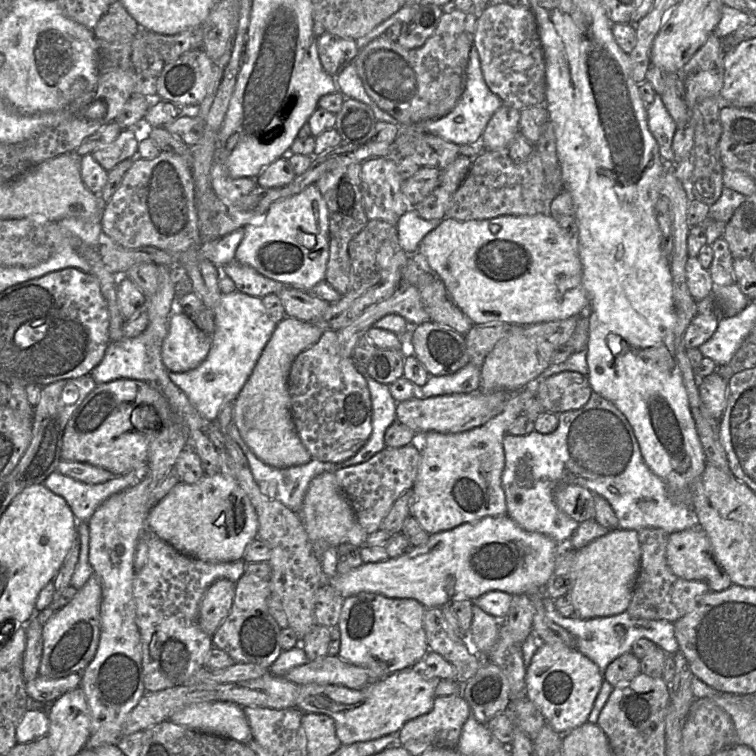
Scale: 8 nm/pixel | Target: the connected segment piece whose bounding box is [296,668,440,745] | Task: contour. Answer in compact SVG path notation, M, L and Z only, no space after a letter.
M418 668L396 671L362 690L342 685L300 685L296 708L303 713L330 716L342 745L366 742L389 734L397 734L403 725L428 713L434 704L435 689L440 679L426 679Z

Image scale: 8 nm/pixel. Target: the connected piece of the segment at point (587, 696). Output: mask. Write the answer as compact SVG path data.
M544 643L526 669L526 696L553 730L564 735L588 722L603 681L604 675L599 667L577 649Z

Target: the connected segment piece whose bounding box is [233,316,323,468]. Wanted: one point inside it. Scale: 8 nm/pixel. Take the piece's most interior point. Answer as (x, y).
(262, 413)

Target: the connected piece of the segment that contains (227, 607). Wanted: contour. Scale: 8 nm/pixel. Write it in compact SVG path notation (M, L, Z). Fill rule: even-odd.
M228 579L212 583L200 602L198 624L202 631L213 636L229 615L235 596L236 584Z

